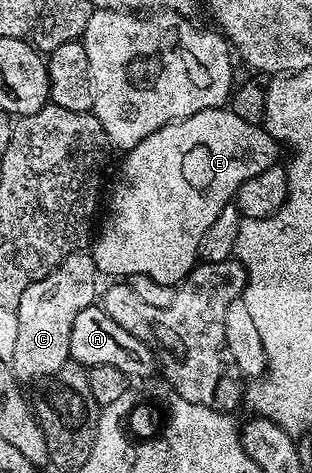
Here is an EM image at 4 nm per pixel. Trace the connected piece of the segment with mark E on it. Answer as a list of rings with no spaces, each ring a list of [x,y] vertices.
[[[228,106],[207,108],[190,118],[175,120],[158,130],[154,130],[154,134],[142,138],[142,142],[138,142],[138,146],[127,149],[125,156],[128,157],[125,158],[124,165],[120,168],[120,181],[117,182],[116,189],[112,192],[112,205],[108,208],[108,217],[105,218],[104,225],[102,225],[103,220],[99,225],[98,235],[95,237],[95,240],[97,239],[96,249],[91,249],[90,252],[94,264],[96,260],[97,270],[112,276],[108,278],[149,276],[154,278],[156,282],[173,286],[179,285],[187,277],[188,273],[196,267],[200,255],[200,243],[206,234],[206,230],[210,230],[210,226],[213,225],[214,218],[218,218],[218,214],[222,214],[222,210],[227,204],[233,203],[236,191],[242,186],[242,182],[246,182],[246,178],[250,178],[254,174],[260,174],[262,170],[271,168],[277,163],[276,151],[278,151],[276,140],[268,132],[264,131],[260,124],[246,122],[245,118],[238,117],[237,114],[232,112],[231,107]]]

